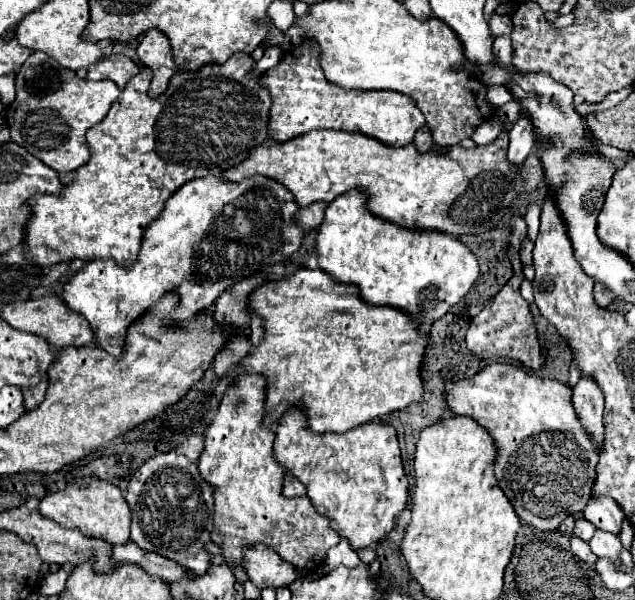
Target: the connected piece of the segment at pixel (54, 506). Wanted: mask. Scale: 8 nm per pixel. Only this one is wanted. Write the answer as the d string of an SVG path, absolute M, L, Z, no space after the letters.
M96 476L68 482L64 490L48 494L40 500L40 514L58 522L62 528L78 528L88 538L100 538L108 544L126 544L130 540L130 508L118 486Z

